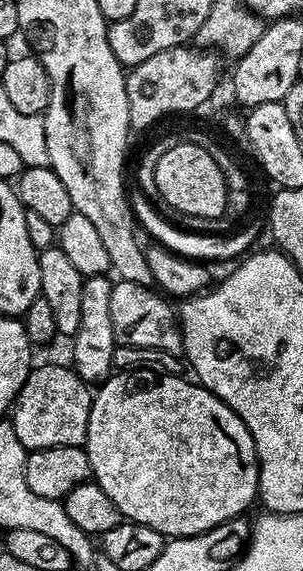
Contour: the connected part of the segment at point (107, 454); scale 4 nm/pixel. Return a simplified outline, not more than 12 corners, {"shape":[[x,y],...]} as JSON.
{"shape":[[179,373],[98,384],[85,444],[120,516],[204,535],[259,493],[247,426]]}

